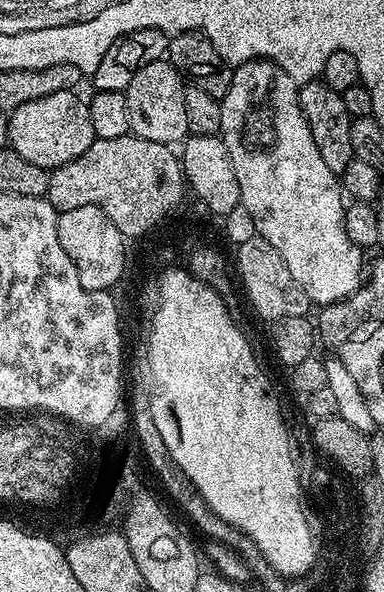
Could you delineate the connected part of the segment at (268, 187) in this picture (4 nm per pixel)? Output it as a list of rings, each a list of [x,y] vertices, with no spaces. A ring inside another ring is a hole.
[[[258,59],[236,66],[227,95],[220,98],[222,123],[219,136],[235,166],[241,192],[240,204],[247,207],[247,211],[251,211],[255,218],[257,236],[267,239],[267,243],[271,243],[271,247],[283,255],[283,263],[287,263],[291,275],[295,275],[295,283],[303,287],[310,302],[314,306],[324,307],[345,301],[361,288],[367,261],[365,265],[361,258],[364,257],[362,250],[353,245],[347,235],[347,201],[338,174],[333,173],[327,163],[323,163],[319,147],[315,147],[315,139],[311,139],[311,127],[297,98],[298,88],[298,82],[293,81],[291,75],[287,75],[287,71],[283,71],[273,61]]]

